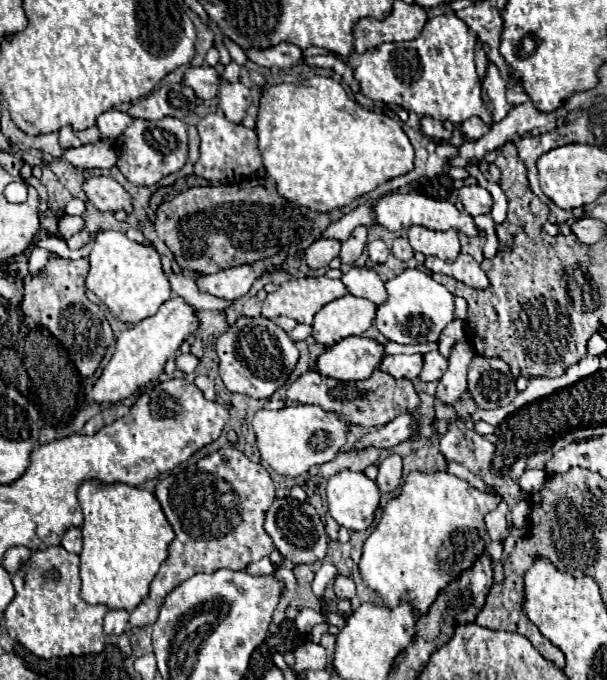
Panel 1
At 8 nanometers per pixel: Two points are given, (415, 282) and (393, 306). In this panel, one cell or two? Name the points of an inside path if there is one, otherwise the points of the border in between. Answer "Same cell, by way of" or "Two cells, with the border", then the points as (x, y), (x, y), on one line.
Same cell, by way of (413, 289)

